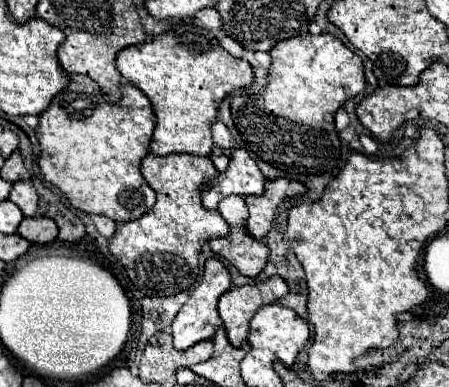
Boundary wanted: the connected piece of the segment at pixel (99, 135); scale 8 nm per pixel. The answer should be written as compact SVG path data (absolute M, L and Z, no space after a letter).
M72 75L72 83L60 91L48 111L40 115L40 123L36 129L36 137L40 141L40 171L42 177L58 187L72 207L84 213L106 215L116 223L132 221L146 215L156 203L154 189L144 181L140 173L140 163L148 153L148 145L156 127L156 113L152 109L150 99L136 89L134 85L124 85L124 97L120 103L110 103L102 89L98 89L96 81L84 75Z

